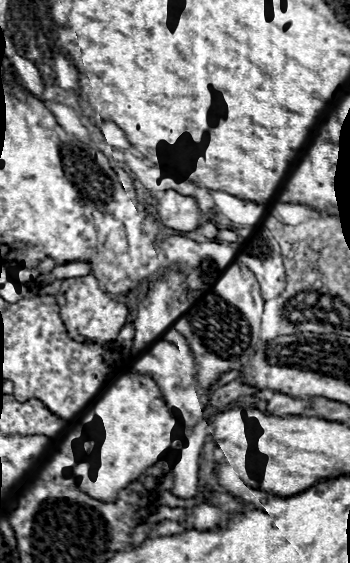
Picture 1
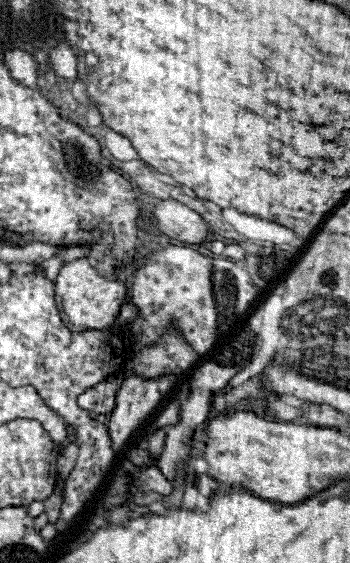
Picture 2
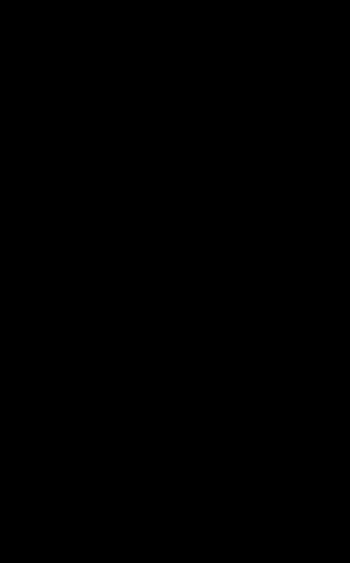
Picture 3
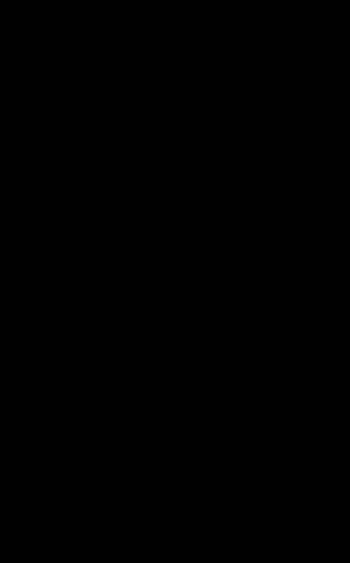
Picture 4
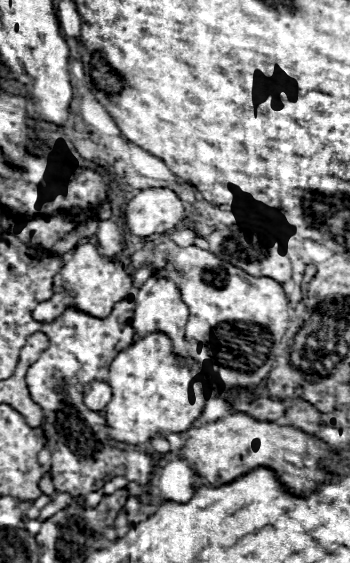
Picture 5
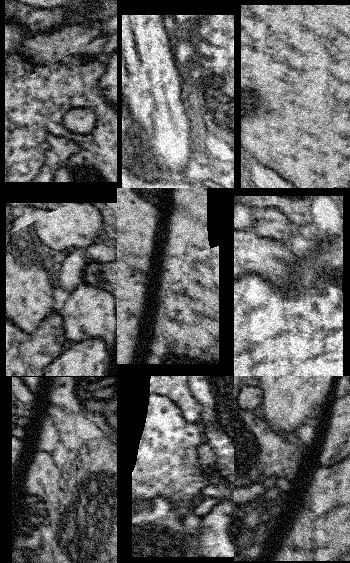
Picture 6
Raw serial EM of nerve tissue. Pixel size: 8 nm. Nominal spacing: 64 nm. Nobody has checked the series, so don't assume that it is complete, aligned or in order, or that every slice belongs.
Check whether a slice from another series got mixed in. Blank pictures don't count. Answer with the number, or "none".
none

